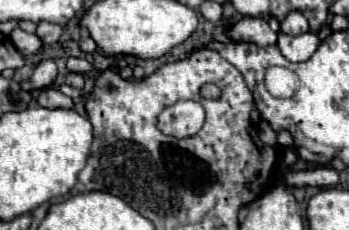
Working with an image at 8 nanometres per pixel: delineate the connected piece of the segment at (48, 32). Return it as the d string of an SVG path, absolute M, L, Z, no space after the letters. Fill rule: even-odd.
M41 21L37 23L37 31L35 35L43 41L43 43L57 43L59 35L61 35L61 29L57 25L49 25L47 21Z

